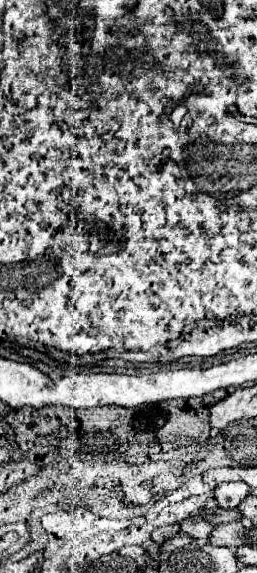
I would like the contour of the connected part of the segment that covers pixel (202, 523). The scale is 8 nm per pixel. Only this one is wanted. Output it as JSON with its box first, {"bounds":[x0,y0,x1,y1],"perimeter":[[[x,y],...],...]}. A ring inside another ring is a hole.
{"bounds":[180,517,214,539],"perimeter":[[[188,517],[180,523],[180,531],[192,535],[194,539],[208,539],[212,535],[214,525],[208,523],[204,517]]]}

